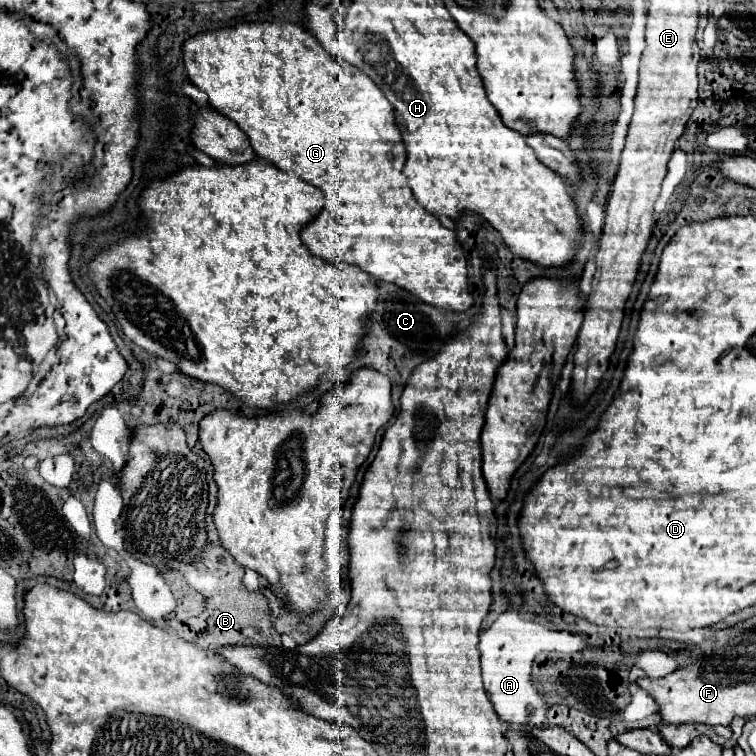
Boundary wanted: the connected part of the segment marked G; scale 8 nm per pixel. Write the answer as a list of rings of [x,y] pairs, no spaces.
[[[242,22],[242,24],[234,24],[228,26],[224,30],[210,30],[208,34],[196,34],[196,38],[188,38],[188,42],[184,42],[184,68],[186,68],[186,76],[192,84],[196,84],[202,92],[208,94],[208,102],[214,110],[218,110],[220,114],[224,114],[226,118],[234,120],[240,130],[244,130],[248,134],[250,146],[254,148],[256,156],[260,158],[268,158],[272,164],[282,166],[286,170],[292,170],[296,176],[300,176],[302,180],[306,180],[308,184],[314,184],[316,188],[320,188],[326,196],[326,204],[324,208],[318,212],[318,216],[314,220],[310,220],[300,236],[302,236],[302,244],[318,258],[328,260],[328,262],[342,262],[342,264],[356,264],[360,266],[364,272],[372,274],[378,280],[386,280],[386,282],[394,282],[400,288],[410,290],[412,294],[416,294],[422,302],[434,304],[434,306],[444,306],[444,308],[452,308],[452,310],[466,310],[472,306],[472,296],[468,294],[468,282],[466,282],[466,258],[464,258],[464,250],[454,234],[454,230],[444,228],[440,224],[440,220],[432,214],[428,214],[424,208],[420,208],[420,204],[416,202],[416,198],[412,196],[412,190],[406,184],[406,178],[402,174],[402,166],[404,166],[404,144],[402,144],[402,136],[396,128],[394,122],[394,110],[390,106],[390,102],[386,100],[386,96],[380,92],[380,88],[360,70],[352,68],[352,74],[344,72],[342,64],[338,58],[334,58],[332,54],[328,54],[316,40],[314,36],[292,24],[292,22]]]

